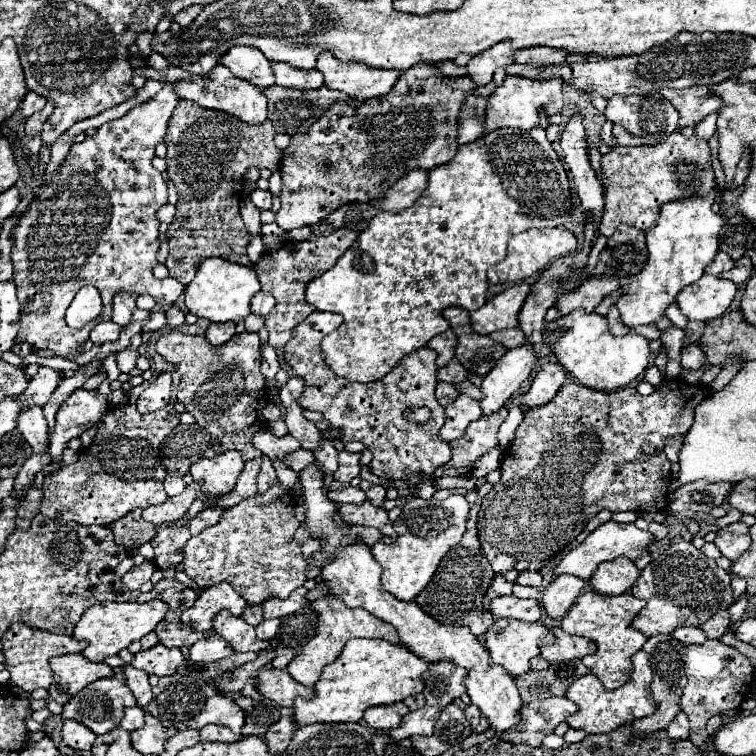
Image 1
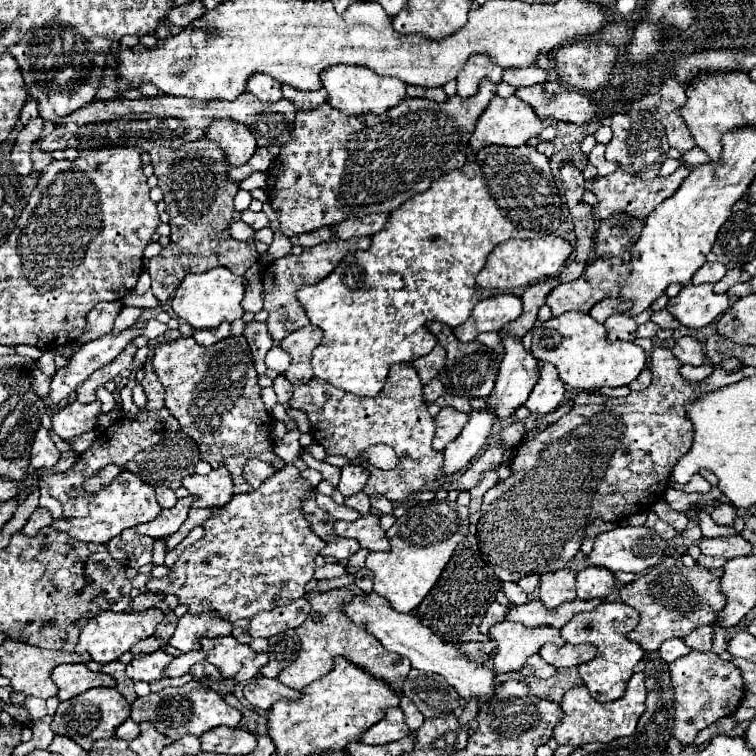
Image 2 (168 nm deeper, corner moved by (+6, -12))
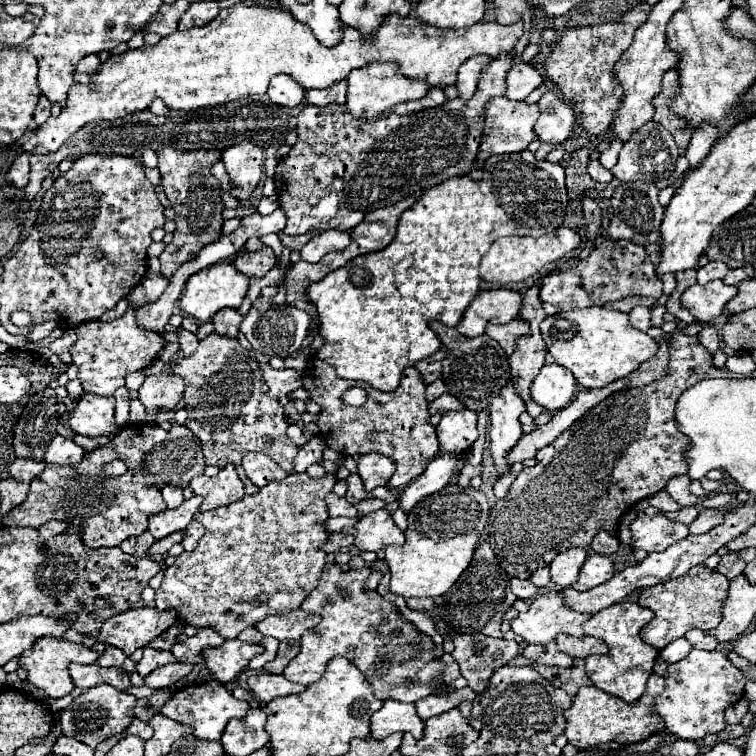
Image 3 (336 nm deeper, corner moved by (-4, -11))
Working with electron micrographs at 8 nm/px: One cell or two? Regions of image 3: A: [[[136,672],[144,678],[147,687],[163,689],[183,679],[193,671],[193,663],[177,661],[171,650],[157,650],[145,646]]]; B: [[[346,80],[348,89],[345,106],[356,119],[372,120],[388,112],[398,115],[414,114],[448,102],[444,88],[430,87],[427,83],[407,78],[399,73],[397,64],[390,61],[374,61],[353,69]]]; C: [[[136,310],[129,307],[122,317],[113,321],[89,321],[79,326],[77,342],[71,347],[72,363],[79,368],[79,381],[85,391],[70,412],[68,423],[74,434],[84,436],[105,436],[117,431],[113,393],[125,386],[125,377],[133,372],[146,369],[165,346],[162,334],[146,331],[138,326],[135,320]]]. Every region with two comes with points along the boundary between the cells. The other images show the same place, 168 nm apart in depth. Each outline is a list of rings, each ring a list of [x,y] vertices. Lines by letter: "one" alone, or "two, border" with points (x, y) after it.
A: two, border (176, 661), (162, 664), (143, 677)
B: two, border (430, 87), (420, 98), (399, 103), (390, 111)
C: two, border (84, 393), (90, 392), (100, 396), (111, 396)

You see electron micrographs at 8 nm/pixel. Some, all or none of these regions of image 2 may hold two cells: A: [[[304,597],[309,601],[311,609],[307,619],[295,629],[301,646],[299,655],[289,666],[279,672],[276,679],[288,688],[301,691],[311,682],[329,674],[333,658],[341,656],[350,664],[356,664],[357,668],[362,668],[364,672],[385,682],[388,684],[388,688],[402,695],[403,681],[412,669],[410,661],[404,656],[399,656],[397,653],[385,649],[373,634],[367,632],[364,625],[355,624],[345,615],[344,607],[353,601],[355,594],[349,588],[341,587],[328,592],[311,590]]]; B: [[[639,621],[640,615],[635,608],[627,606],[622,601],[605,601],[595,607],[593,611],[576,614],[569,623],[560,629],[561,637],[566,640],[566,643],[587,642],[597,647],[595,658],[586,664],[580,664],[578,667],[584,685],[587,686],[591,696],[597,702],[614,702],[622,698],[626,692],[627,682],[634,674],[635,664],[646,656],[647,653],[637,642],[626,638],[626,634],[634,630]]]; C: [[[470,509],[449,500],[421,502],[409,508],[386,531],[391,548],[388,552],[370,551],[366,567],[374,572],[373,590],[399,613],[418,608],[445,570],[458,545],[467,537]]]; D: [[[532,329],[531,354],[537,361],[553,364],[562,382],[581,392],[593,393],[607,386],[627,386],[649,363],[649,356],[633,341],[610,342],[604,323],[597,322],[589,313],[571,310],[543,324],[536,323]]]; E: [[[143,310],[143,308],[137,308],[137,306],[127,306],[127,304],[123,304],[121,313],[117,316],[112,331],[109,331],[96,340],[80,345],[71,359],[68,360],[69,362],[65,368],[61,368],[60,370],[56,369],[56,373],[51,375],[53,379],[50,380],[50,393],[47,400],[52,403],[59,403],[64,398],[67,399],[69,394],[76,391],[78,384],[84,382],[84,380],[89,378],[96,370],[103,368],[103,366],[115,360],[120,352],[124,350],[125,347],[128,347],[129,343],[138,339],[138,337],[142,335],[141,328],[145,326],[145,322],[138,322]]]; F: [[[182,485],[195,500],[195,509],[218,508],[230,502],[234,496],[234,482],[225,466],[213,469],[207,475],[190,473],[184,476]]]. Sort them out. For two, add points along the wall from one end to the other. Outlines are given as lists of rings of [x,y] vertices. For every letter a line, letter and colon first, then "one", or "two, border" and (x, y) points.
A: one
B: one
C: one
D: one
E: two, border (137, 321), (118, 332), (112, 331)
F: one

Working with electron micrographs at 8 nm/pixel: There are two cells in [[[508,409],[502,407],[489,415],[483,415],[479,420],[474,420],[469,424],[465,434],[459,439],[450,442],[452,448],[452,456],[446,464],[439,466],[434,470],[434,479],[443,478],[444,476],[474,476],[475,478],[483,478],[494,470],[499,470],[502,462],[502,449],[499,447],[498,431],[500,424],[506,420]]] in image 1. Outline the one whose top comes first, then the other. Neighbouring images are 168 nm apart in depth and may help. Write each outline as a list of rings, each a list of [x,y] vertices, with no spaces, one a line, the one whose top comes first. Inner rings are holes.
[[[502,407],[469,424],[465,434],[450,442],[452,456],[446,464],[434,470],[434,479],[444,476],[472,476],[477,460],[490,450],[499,447],[498,431],[506,420],[508,409]]]
[[[498,447],[490,450],[486,455],[481,456],[472,469],[472,476],[477,479],[483,478],[483,476],[487,476],[490,472],[499,470],[502,462],[502,451],[503,450]]]

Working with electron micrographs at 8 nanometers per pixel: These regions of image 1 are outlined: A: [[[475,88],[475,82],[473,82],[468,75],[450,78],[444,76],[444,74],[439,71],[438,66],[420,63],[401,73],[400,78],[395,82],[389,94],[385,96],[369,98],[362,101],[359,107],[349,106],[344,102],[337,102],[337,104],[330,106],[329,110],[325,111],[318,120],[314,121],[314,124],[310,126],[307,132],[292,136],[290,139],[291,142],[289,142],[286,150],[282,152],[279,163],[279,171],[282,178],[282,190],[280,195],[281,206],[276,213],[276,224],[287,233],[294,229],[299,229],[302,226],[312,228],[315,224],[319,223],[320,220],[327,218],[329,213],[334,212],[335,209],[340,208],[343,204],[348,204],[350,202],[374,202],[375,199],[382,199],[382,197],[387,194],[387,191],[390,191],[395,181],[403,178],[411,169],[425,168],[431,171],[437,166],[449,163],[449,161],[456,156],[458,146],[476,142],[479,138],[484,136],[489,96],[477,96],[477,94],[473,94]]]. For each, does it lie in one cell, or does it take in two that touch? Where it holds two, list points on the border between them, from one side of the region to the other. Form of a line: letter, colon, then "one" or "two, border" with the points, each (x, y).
A: two, border (472, 93), (469, 92), (463, 98), (455, 119), (455, 141), (460, 144)

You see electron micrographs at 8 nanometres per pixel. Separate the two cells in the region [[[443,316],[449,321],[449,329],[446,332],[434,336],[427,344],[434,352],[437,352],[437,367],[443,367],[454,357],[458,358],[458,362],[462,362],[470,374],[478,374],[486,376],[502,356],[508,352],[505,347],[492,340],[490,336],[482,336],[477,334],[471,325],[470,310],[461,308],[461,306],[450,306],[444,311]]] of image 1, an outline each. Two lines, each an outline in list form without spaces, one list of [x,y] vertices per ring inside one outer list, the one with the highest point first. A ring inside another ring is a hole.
[[[450,306],[443,316],[449,321],[450,328],[459,340],[455,357],[458,362],[462,362],[468,373],[486,376],[508,352],[490,336],[482,336],[473,330],[470,310],[461,306]]]
[[[449,327],[446,332],[434,336],[427,344],[434,352],[437,352],[437,367],[443,367],[455,357],[458,338],[454,330]]]

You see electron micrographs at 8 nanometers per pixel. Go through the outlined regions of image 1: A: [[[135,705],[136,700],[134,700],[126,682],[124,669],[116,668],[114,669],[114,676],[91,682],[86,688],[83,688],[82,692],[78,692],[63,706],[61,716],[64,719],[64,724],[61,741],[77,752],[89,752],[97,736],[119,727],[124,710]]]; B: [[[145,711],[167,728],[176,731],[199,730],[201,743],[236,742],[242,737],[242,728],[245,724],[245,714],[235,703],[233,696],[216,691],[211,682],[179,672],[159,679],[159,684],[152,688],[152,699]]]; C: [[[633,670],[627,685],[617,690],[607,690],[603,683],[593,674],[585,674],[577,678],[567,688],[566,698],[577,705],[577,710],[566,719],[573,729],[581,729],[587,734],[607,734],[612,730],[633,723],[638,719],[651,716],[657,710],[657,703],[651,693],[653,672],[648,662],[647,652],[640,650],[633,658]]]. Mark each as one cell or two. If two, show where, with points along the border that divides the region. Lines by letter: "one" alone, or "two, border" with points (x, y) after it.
A: two, border (64, 720), (68, 718), (76, 719), (97, 735)
B: two, border (199, 730), (204, 725), (218, 723), (241, 735)
C: one

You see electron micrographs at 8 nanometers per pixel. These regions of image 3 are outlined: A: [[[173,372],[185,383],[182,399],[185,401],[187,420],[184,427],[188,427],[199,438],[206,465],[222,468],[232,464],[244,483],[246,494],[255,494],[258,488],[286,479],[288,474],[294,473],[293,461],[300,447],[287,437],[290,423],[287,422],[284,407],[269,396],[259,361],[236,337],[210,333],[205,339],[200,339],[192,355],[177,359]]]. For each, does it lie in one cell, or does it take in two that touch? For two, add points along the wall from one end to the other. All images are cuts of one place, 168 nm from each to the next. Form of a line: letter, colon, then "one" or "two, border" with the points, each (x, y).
A: two, border (287, 474), (263, 452), (249, 451), (241, 459), (241, 465), (244, 474), (257, 488)

